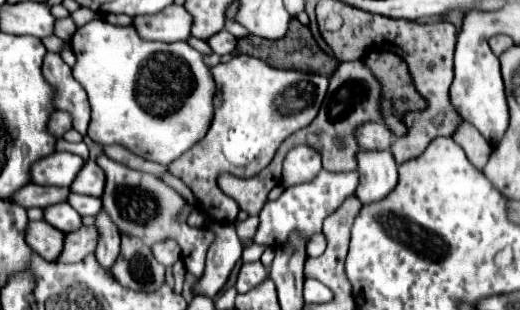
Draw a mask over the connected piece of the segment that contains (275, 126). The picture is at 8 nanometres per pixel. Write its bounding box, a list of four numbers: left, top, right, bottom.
[167,55,329,223]

